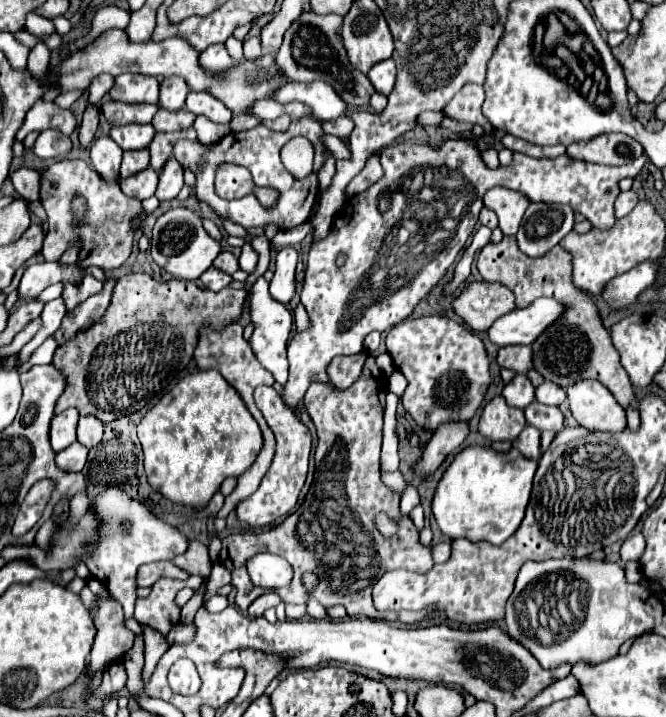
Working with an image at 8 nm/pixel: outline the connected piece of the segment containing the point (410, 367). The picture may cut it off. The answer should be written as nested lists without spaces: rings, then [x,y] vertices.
[[[423,316],[393,326],[385,344],[395,368],[409,380],[403,408],[419,426],[435,430],[449,420],[473,418],[491,384],[489,356],[477,334],[447,316]]]

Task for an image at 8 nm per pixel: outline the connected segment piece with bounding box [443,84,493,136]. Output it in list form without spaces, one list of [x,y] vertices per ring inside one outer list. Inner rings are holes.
[[[465,84],[457,96],[443,108],[443,114],[457,120],[457,122],[467,122],[467,124],[479,124],[483,126],[485,134],[491,136],[493,128],[483,120],[481,114],[481,104],[483,104],[483,86],[479,84]]]

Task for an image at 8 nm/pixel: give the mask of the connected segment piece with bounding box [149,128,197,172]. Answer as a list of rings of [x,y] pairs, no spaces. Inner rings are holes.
[[[187,128],[187,130],[177,130],[177,132],[157,132],[155,138],[151,140],[149,144],[149,150],[151,150],[151,168],[155,172],[159,172],[163,168],[163,164],[171,158],[173,154],[173,144],[181,138],[189,138],[189,140],[195,140],[195,130],[193,128]]]

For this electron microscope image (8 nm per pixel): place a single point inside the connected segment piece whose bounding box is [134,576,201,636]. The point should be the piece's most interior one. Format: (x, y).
(158, 611)

